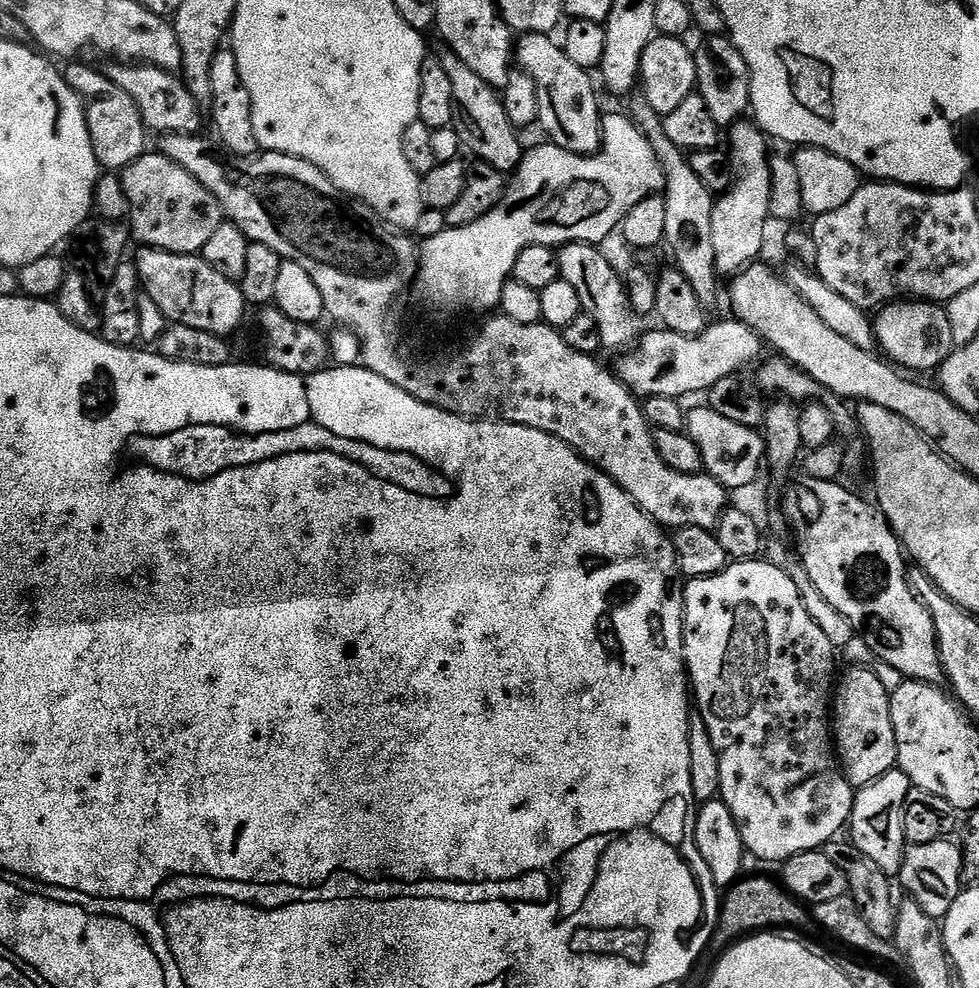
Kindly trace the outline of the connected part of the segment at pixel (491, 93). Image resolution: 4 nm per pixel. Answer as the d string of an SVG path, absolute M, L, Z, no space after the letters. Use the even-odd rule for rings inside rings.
M451 54L439 57L440 65L450 74L450 86L454 86L454 102L456 103L456 116L454 127L461 145L473 152L475 159L482 164L494 166L494 170L511 174L516 171L525 149L520 148L518 129L506 118L504 101L501 93L482 82L466 62Z

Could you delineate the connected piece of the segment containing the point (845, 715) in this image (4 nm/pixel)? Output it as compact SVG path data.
M852 666L849 669L845 676L843 673L839 677L834 688L830 727L834 733L834 747L845 776L854 786L863 786L873 784L897 767L894 722L890 718L892 698L871 667Z

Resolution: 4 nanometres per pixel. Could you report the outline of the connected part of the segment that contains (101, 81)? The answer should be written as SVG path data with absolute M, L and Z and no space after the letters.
M68 62L65 63L68 65L63 65L64 81L84 101L84 117L97 162L104 170L129 168L146 151L144 119L138 106L134 106L134 98L130 98L126 90L118 90L118 86L114 86L112 79L103 71L95 72L88 64L76 63L80 62Z

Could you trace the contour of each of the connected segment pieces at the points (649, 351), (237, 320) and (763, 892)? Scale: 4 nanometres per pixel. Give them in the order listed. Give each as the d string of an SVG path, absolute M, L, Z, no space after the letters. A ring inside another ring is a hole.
M727 319L717 324L709 323L699 336L683 336L667 330L645 331L638 346L617 359L620 361L614 364L614 371L637 398L661 396L680 400L695 392L707 393L708 389L722 382L722 378L736 376L747 364L755 365L761 359L759 334L741 320Z
M146 247L139 251L134 256L134 263L143 295L154 298L164 317L174 324L206 330L206 334L231 337L231 332L243 322L246 311L244 295L237 281L218 274L218 270L214 270L214 266L210 266L200 254L187 256Z
M768 874L749 875L737 880L723 893L720 916L716 919L716 929L712 931L707 949L709 953L720 956L733 944L753 934L765 930L784 930L787 924L792 928L800 928L804 923L809 923L809 920L809 909L779 879L771 880Z

